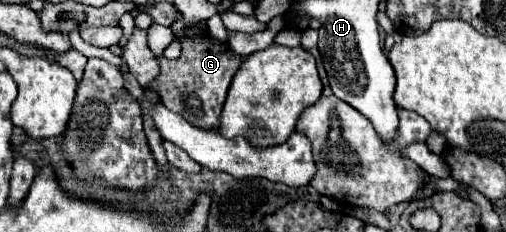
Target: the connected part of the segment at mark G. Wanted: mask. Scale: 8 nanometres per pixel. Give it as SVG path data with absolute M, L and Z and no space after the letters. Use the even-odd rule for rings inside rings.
M191 29L187 37L181 37L181 47L181 57L175 61L157 57L161 73L149 83L149 87L155 89L161 103L165 103L165 107L169 107L171 111L185 115L185 119L197 123L197 127L217 129L217 119L225 103L229 83L243 57L227 47L227 43L221 43L211 35L203 35L199 29Z

